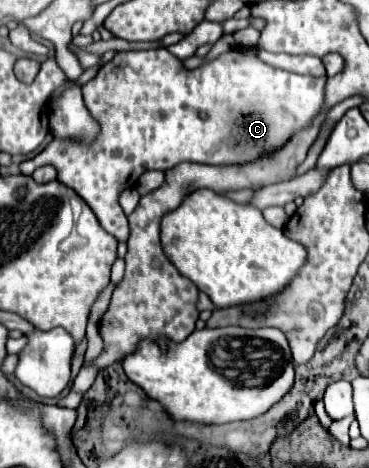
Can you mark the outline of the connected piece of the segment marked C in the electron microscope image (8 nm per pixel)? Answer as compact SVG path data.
M237 46L221 54L209 64L195 70L183 68L181 60L175 58L167 48L141 50L141 52L117 52L93 80L83 86L83 98L89 112L99 120L101 132L95 144L89 148L73 144L71 140L57 140L39 152L35 158L19 164L21 174L33 174L39 166L53 166L57 180L73 188L95 212L101 226L117 240L127 240L129 226L117 198L125 188L135 186L137 178L147 170L171 170L181 162L199 162L213 166L247 164L263 156L273 156L281 150L293 134L309 128L309 124L325 108L325 82L327 76L301 76L287 70L273 68Z

